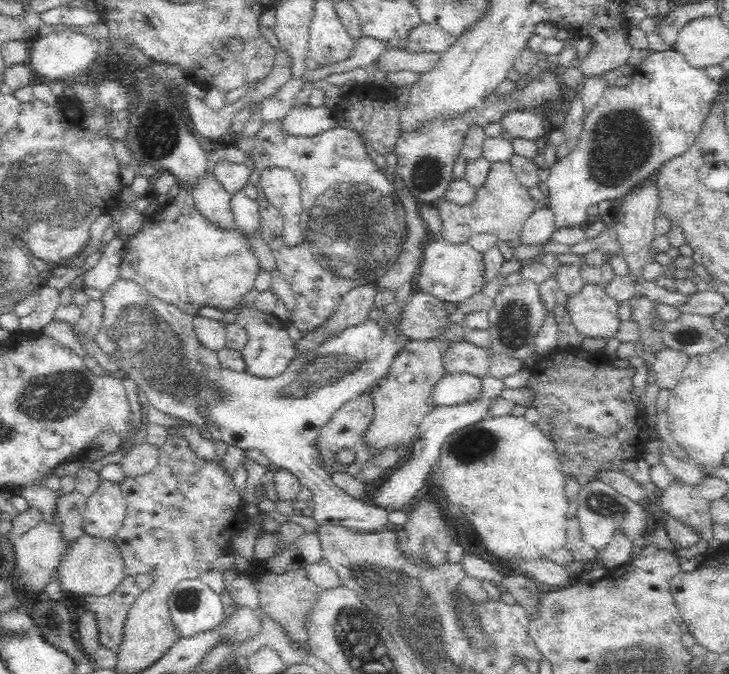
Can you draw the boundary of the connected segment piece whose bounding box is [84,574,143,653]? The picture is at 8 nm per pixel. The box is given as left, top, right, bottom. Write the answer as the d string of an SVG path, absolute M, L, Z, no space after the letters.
M128 574L120 586L110 594L84 595L84 608L91 612L96 620L101 646L111 652L118 652L126 615L142 591L135 584L135 575Z

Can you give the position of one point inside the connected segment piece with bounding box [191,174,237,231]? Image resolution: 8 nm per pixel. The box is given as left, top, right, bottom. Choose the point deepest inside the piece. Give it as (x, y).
(212, 200)

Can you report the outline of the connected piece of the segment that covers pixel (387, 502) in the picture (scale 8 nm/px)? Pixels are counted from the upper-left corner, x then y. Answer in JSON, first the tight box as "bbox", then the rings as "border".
{"bbox":[367,373,506,511],"border":[[[484,373],[481,376],[481,391],[477,399],[469,400],[457,405],[435,405],[435,407],[424,415],[419,426],[417,437],[413,440],[410,455],[405,463],[402,463],[402,468],[398,468],[396,472],[390,474],[388,480],[384,480],[380,487],[370,496],[367,502],[374,506],[386,508],[388,511],[405,511],[413,499],[418,495],[418,492],[426,486],[428,474],[431,472],[431,466],[439,460],[443,442],[455,430],[471,424],[476,424],[480,420],[488,417],[488,412],[492,408],[492,404],[501,398],[502,390],[506,386],[502,379],[496,378],[489,373]]]}

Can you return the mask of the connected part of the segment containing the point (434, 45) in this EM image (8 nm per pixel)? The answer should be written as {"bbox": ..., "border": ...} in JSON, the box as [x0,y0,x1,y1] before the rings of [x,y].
{"bbox":[406,23,455,53],"border":[[[423,23],[413,32],[410,32],[406,50],[416,53],[437,53],[445,52],[454,42],[455,36],[443,30],[438,24]]]}

